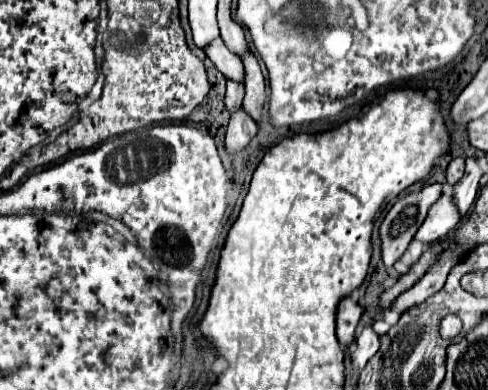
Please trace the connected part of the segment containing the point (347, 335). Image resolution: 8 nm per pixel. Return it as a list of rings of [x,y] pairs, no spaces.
[[[345,296],[337,306],[337,338],[341,344],[345,344],[345,348],[353,342],[361,314],[363,306],[359,306],[359,302],[355,302],[351,296]]]

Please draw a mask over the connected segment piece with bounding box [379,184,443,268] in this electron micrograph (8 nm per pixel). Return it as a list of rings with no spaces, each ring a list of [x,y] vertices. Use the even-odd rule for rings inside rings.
[[[429,184],[419,192],[411,192],[405,198],[399,198],[387,212],[379,230],[383,264],[387,268],[391,268],[403,256],[417,228],[423,224],[429,206],[441,196],[441,190],[441,184]]]

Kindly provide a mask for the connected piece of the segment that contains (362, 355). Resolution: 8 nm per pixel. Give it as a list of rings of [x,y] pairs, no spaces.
[[[371,324],[363,326],[357,340],[355,340],[355,350],[351,354],[351,360],[359,366],[365,368],[365,364],[369,362],[369,358],[379,350],[379,336],[373,332]]]

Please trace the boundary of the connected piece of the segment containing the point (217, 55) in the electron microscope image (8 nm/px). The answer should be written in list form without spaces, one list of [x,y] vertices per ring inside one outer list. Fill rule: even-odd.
[[[221,38],[209,42],[205,46],[205,54],[207,54],[207,58],[211,58],[211,62],[217,66],[217,70],[223,72],[225,78],[229,78],[229,80],[243,80],[241,58],[237,54],[229,52],[229,48],[225,48]]]

